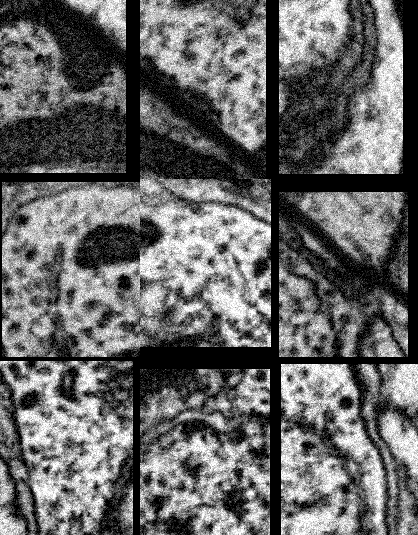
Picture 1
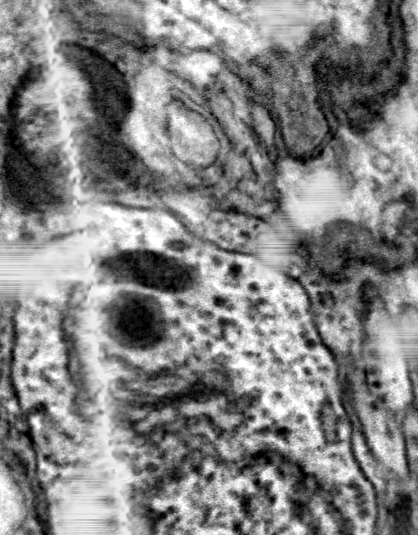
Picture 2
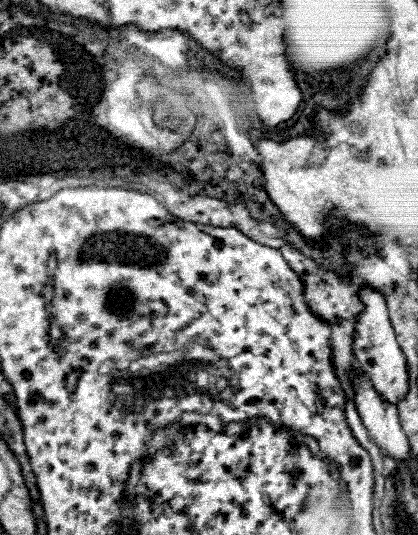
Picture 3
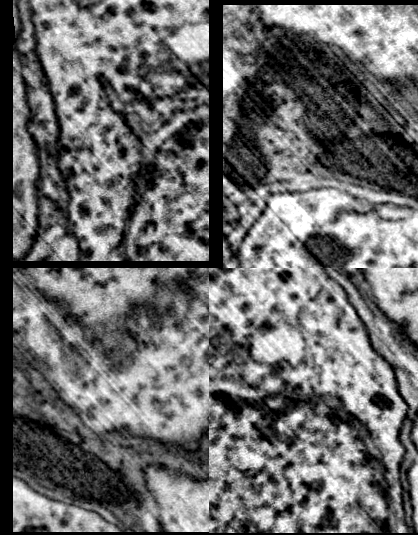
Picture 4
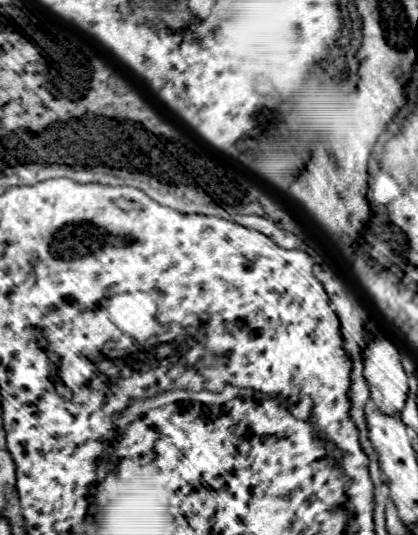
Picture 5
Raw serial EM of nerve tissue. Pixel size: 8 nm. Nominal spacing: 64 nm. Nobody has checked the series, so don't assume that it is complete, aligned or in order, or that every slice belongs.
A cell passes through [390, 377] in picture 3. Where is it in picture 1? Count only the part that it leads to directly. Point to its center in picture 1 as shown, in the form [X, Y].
[404, 377]

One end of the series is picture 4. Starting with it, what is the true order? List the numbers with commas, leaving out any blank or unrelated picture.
4, 5, 1, 3, 2

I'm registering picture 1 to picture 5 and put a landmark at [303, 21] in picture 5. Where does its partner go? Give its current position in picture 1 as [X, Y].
[333, 36]

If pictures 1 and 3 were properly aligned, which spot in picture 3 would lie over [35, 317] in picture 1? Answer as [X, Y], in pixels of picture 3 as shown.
[31, 316]

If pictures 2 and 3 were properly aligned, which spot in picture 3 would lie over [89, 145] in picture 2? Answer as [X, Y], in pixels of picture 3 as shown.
[66, 127]

